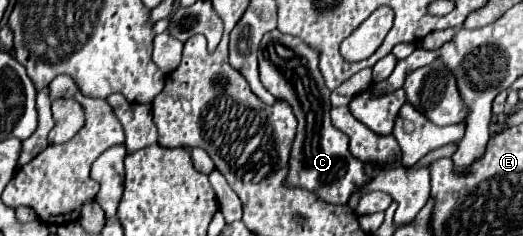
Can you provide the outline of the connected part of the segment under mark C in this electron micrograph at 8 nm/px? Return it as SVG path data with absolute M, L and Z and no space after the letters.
M274 29L266 33L258 49L260 81L276 99L286 101L298 119L288 183L310 189L328 203L346 205L358 189L370 183L370 177L364 173L364 163L348 151L346 133L334 129L330 121L330 89L320 73L318 57L318 51L306 45L302 39Z

